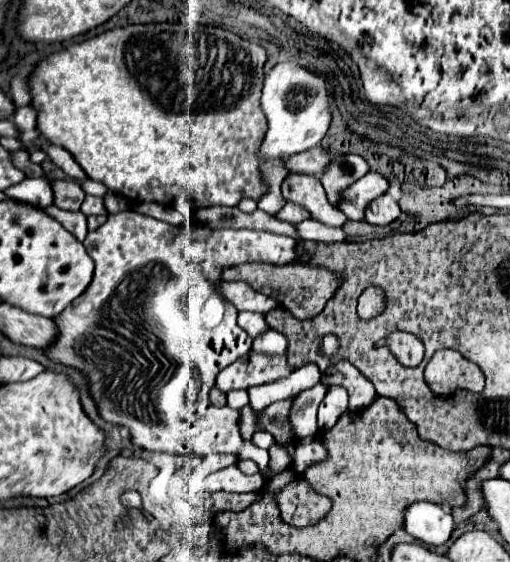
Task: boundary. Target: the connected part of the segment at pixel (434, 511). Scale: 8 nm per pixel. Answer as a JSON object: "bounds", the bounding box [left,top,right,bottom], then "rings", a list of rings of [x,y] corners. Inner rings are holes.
{"bounds":[405,502,453,546],"rings":[[[415,502],[405,512],[405,530],[423,544],[441,546],[451,538],[453,516],[439,504]]]}

